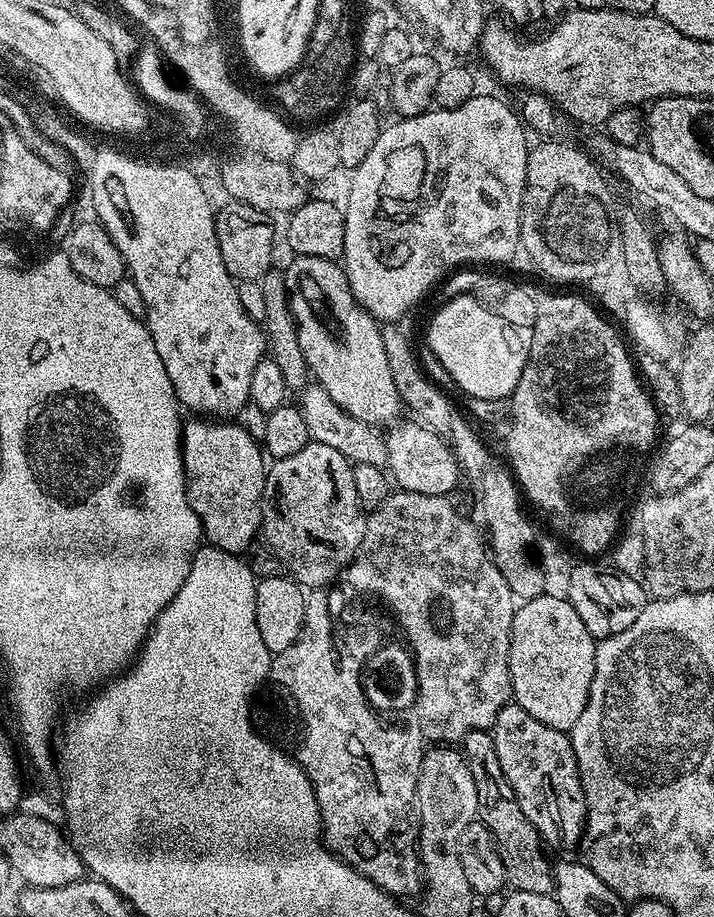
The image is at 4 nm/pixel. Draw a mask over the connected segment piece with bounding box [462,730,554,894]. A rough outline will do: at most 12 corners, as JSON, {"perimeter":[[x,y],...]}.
{"perimeter":[[491,731],[462,751],[507,887],[551,893],[549,853],[498,766]]}

